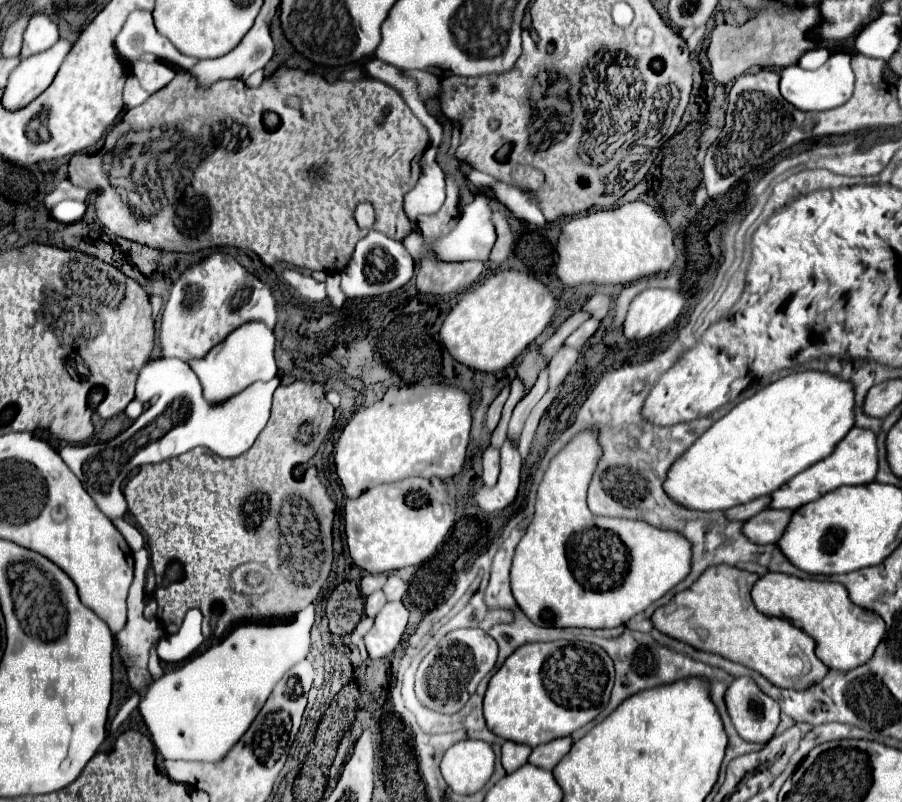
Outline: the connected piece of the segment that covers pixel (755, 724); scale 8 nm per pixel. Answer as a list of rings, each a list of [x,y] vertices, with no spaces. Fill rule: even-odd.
[[[736,678],[726,692],[726,706],[738,734],[748,742],[768,742],[780,724],[780,706],[752,678]]]

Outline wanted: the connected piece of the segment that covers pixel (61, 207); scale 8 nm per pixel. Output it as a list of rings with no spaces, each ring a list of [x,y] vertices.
[[[64,200],[60,204],[56,204],[50,210],[52,218],[58,222],[76,222],[82,220],[82,216],[86,214],[86,202],[78,202],[78,200]]]

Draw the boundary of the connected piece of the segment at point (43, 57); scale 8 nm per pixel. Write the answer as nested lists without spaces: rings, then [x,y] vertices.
[[[58,40],[52,48],[22,60],[6,84],[2,98],[4,108],[18,110],[40,96],[52,84],[60,64],[72,50],[72,44],[72,40]]]

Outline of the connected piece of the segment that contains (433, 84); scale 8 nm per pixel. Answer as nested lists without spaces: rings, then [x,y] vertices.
[[[418,70],[407,71],[406,74],[410,76],[410,78],[414,78],[422,102],[440,96],[440,80],[438,80],[434,74]]]

